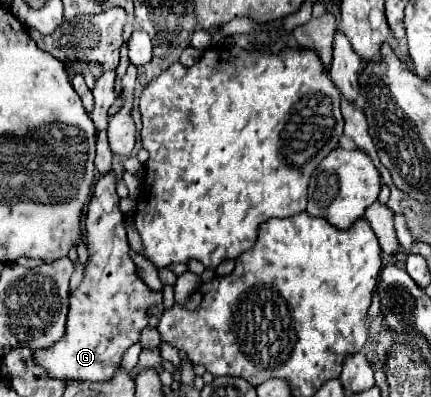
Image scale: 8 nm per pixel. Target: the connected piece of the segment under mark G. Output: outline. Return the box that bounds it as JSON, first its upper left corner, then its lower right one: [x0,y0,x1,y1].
[34,170,162,380]

